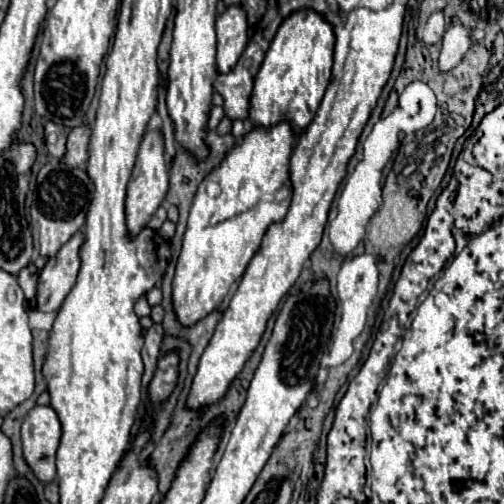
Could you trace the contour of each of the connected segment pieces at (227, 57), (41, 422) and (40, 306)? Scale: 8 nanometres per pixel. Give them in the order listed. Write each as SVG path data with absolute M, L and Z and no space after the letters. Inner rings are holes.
M228 7L218 17L218 21L216 21L216 41L218 41L216 67L218 67L218 73L228 73L234 69L242 51L246 49L246 41L248 41L246 29L248 29L246 13L240 7Z
M36 405L22 421L22 453L40 483L50 483L56 477L56 449L60 443L60 421L52 407Z
M82 231L72 235L72 239L56 253L52 263L46 261L46 265L40 269L38 285L36 285L36 309L38 311L56 313L60 309L60 303L64 303L80 269L78 249L82 241L84 241Z

